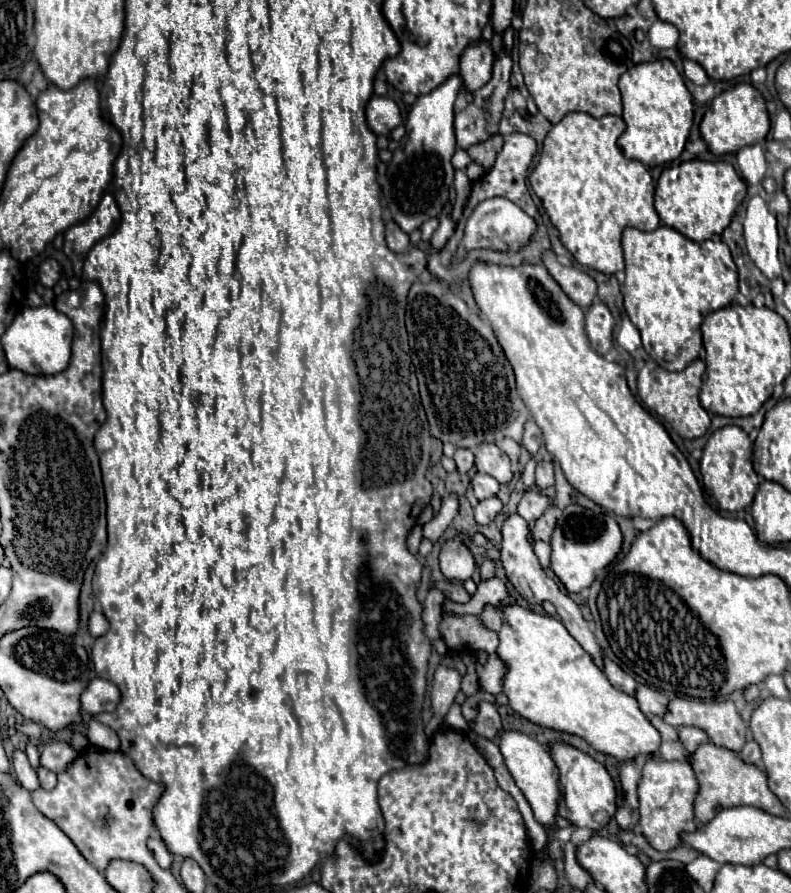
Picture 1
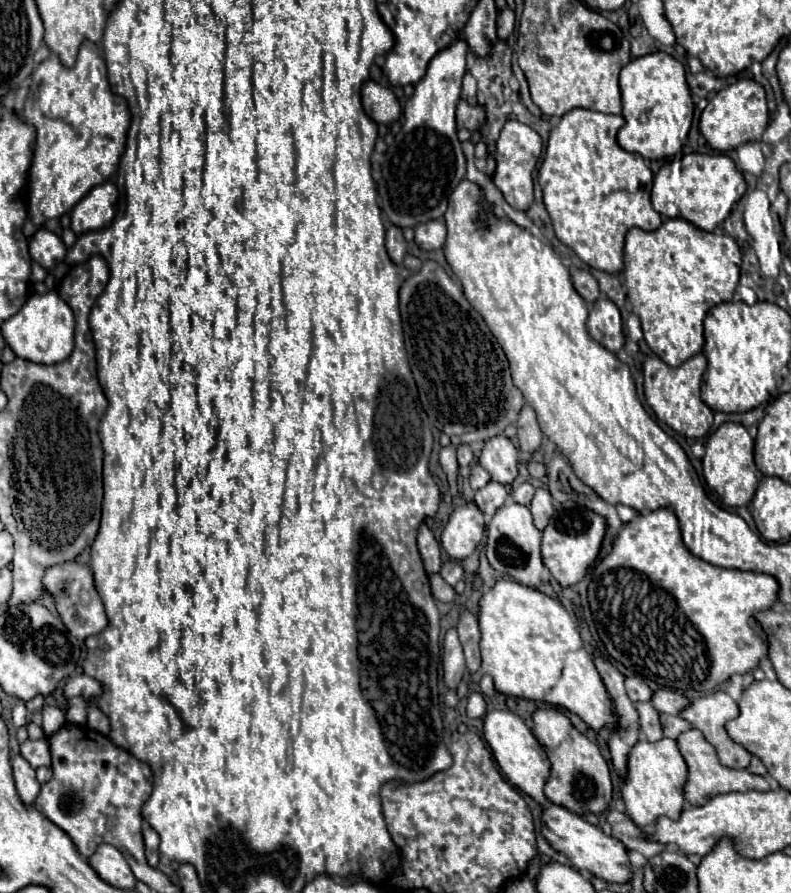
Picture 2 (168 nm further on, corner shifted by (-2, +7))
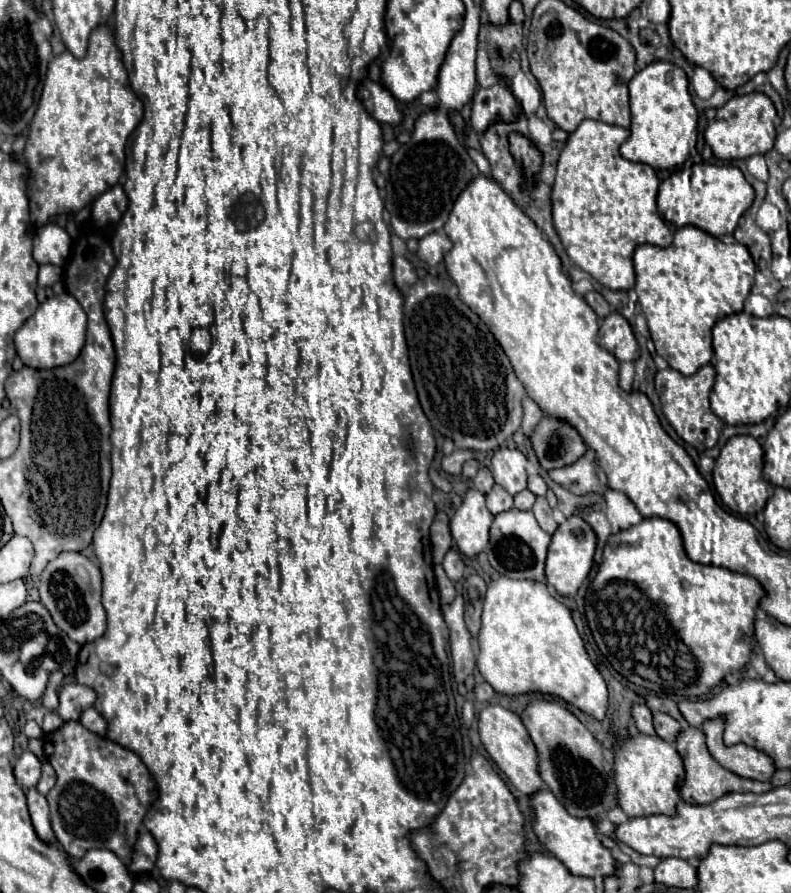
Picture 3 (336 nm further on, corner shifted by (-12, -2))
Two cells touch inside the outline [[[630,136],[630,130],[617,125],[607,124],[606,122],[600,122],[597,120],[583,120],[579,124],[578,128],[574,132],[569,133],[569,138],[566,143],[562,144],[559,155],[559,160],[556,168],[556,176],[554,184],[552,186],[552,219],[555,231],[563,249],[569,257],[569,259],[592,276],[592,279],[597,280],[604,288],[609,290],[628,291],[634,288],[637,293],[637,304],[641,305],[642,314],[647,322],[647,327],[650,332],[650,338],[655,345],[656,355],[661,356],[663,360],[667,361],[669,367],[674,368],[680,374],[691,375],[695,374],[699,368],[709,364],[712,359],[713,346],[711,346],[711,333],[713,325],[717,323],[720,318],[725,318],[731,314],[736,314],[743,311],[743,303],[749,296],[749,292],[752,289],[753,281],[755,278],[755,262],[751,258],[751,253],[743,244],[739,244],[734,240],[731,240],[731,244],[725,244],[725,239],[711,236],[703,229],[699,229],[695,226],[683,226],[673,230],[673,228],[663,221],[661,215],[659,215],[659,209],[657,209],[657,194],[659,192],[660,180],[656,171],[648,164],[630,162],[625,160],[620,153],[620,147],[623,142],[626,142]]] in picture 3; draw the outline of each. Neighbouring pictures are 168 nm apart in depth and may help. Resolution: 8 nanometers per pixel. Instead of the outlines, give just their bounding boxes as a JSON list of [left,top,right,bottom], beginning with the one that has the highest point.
[[552,120,673,291],[633,226,756,375]]

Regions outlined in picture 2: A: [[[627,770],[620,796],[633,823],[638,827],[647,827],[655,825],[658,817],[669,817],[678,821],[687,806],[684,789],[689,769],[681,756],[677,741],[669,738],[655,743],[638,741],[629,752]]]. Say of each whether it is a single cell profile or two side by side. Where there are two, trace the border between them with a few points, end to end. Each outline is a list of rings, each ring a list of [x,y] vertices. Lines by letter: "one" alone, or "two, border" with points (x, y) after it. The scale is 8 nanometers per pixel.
A: one

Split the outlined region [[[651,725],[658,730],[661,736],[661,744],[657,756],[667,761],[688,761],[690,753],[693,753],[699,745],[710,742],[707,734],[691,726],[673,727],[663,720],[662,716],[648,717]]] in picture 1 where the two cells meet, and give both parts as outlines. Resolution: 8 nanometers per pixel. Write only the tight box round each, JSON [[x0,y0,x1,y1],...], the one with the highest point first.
[[648,715,690,761],[676,726,710,753]]

